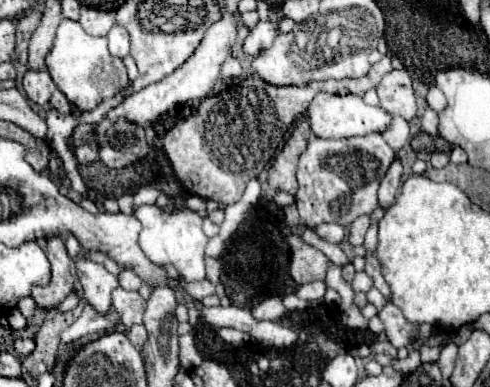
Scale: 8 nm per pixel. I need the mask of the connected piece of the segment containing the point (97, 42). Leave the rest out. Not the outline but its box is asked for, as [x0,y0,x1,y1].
[46,19,130,111]

